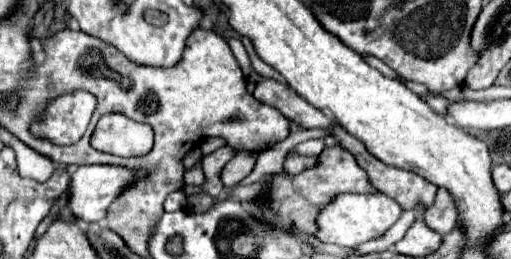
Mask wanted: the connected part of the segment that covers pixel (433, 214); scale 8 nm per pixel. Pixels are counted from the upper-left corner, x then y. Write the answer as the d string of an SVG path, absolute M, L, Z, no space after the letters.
M439 188L435 202L423 214L423 222L433 232L449 234L455 228L455 218L457 218L457 210L455 210L455 204L453 204L449 192Z

